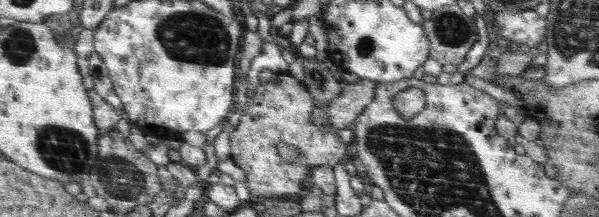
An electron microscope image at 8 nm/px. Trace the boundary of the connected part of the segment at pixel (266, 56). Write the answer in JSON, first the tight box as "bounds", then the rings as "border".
{"bounds":[247,42,288,98],"border":[[[265,42],[262,45],[262,50],[252,61],[248,72],[248,93],[247,98],[254,95],[256,85],[260,83],[259,72],[263,69],[270,69],[275,73],[286,73],[288,63],[285,62],[279,46],[273,43]]]}

